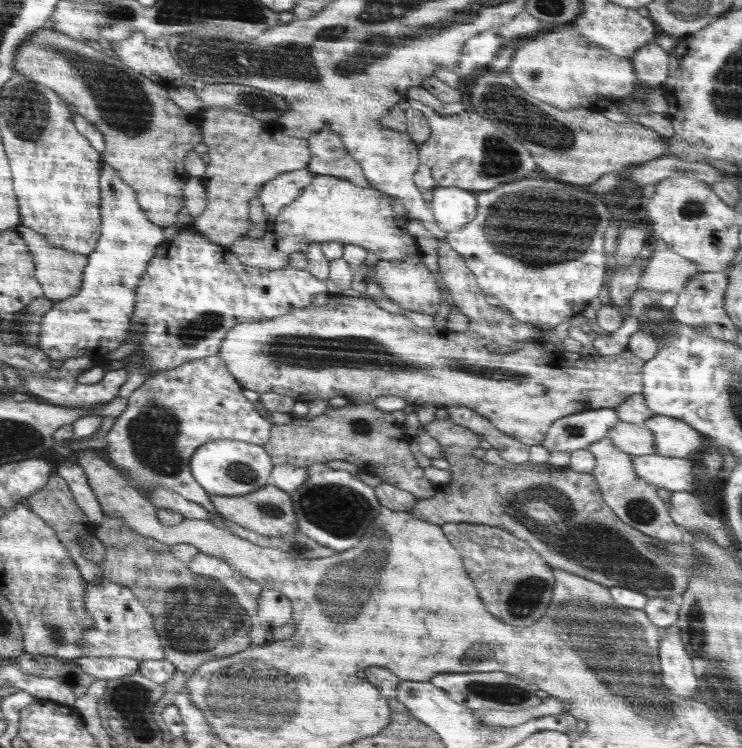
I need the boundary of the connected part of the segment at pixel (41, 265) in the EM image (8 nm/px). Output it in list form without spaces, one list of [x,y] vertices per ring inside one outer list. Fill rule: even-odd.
[[[19,224],[14,230],[20,234],[20,238],[29,246],[33,261],[36,263],[36,278],[44,289],[46,298],[54,303],[76,296],[76,293],[81,290],[85,269],[89,263],[89,255],[66,251],[56,245],[50,245],[49,238],[44,237],[42,233],[30,230],[22,224]]]

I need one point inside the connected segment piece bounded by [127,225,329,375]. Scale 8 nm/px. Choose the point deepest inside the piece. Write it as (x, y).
(193, 291)

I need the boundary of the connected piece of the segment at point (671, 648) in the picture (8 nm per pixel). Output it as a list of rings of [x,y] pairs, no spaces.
[[[677,622],[664,629],[665,635],[659,640],[659,666],[662,666],[662,682],[672,695],[693,697],[698,682],[692,672],[690,656],[680,642]]]

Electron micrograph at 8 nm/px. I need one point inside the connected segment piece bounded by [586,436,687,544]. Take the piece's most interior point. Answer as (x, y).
(635, 502)

